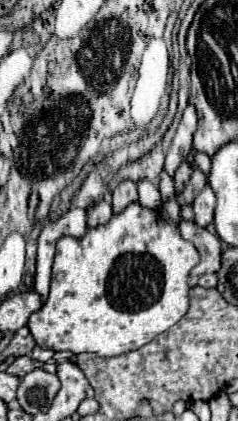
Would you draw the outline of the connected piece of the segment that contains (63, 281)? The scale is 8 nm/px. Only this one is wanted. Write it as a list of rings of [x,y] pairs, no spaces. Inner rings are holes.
[[[132,203],[122,213],[114,215],[110,223],[88,229],[86,235],[78,239],[66,235],[58,241],[52,265],[50,295],[42,309],[32,313],[28,329],[40,347],[54,351],[72,351],[76,355],[88,351],[102,357],[114,357],[138,349],[168,331],[186,315],[190,289],[188,275],[198,261],[200,257],[196,247],[184,241],[158,211]]]

